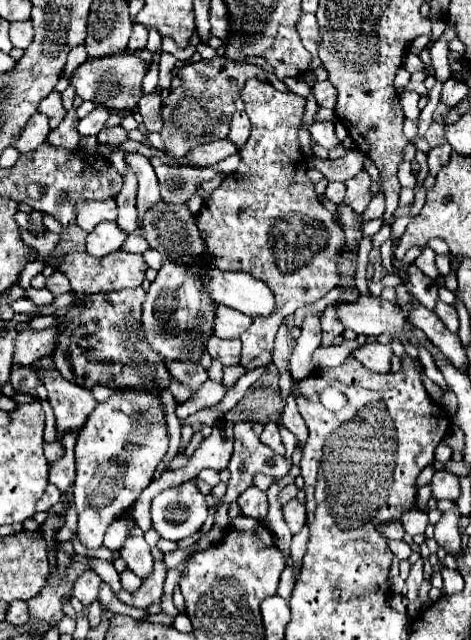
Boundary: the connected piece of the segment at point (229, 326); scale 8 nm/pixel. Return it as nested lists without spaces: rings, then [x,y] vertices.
[[[219,305],[215,311],[213,331],[221,339],[235,339],[235,337],[241,337],[245,329],[251,327],[251,321],[253,319],[247,317],[245,313],[239,313],[235,309],[225,309],[223,305]]]

